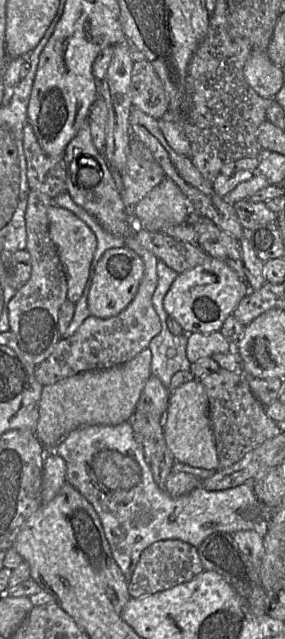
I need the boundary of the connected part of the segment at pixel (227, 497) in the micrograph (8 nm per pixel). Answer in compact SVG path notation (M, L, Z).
M129 421L111 426L79 427L48 450L65 460L66 482L76 488L98 514L112 556L126 581L143 550L157 541L178 539L197 548L217 532L263 530L265 522L242 516L242 511L258 503L251 486L255 479L221 491L208 491L199 486L187 494L172 497L155 482Z

